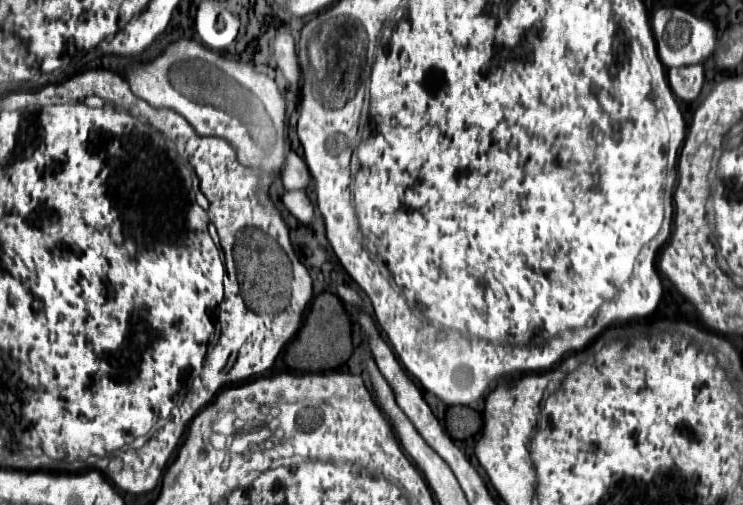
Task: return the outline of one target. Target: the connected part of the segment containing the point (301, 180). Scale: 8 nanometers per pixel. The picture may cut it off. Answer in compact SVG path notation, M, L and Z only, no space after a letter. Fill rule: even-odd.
M290 152L286 158L286 166L282 170L282 182L286 190L306 190L310 184L308 166L296 152Z

